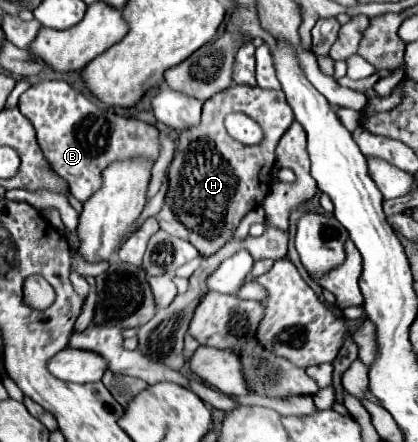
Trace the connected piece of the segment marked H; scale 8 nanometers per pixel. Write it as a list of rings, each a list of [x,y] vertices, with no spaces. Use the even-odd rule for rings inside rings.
[[[230,85],[228,89],[212,95],[202,109],[202,121],[196,127],[184,129],[178,137],[176,145],[176,155],[166,169],[168,175],[168,191],[164,199],[164,207],[156,215],[160,229],[168,231],[170,235],[176,235],[180,239],[188,239],[204,257],[216,253],[224,243],[228,243],[234,235],[234,229],[238,227],[240,219],[258,207],[264,197],[270,191],[270,181],[272,181],[272,169],[276,165],[276,145],[284,131],[294,123],[292,107],[284,99],[282,91],[266,91],[260,87],[248,87],[248,85]],[[228,113],[246,113],[248,117],[256,119],[260,127],[264,129],[264,141],[260,145],[242,145],[240,141],[232,139],[224,127],[224,119]]]

